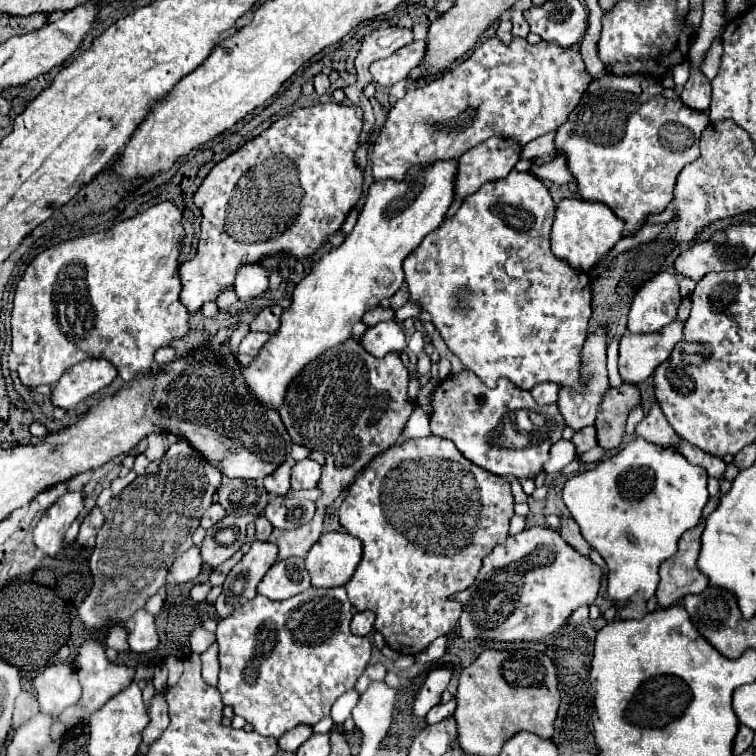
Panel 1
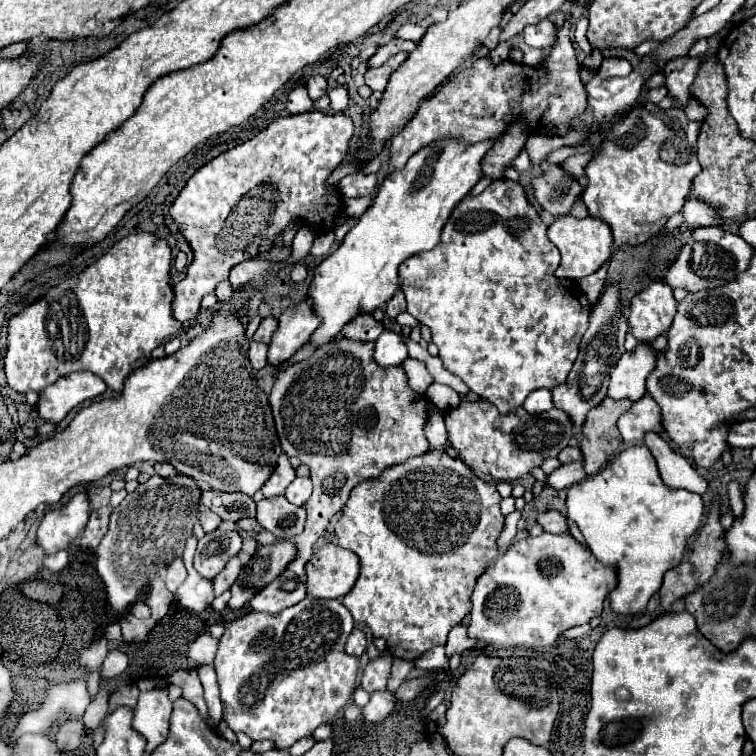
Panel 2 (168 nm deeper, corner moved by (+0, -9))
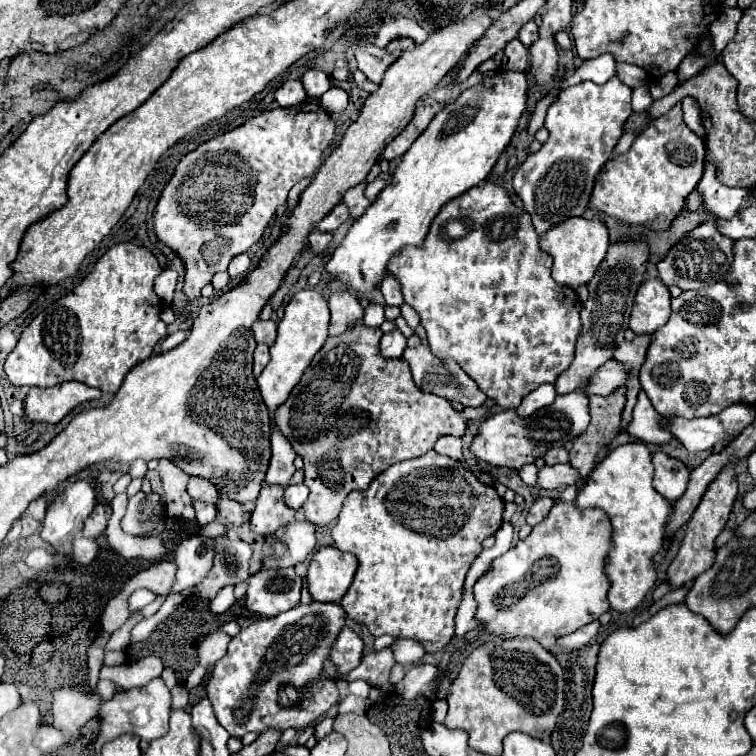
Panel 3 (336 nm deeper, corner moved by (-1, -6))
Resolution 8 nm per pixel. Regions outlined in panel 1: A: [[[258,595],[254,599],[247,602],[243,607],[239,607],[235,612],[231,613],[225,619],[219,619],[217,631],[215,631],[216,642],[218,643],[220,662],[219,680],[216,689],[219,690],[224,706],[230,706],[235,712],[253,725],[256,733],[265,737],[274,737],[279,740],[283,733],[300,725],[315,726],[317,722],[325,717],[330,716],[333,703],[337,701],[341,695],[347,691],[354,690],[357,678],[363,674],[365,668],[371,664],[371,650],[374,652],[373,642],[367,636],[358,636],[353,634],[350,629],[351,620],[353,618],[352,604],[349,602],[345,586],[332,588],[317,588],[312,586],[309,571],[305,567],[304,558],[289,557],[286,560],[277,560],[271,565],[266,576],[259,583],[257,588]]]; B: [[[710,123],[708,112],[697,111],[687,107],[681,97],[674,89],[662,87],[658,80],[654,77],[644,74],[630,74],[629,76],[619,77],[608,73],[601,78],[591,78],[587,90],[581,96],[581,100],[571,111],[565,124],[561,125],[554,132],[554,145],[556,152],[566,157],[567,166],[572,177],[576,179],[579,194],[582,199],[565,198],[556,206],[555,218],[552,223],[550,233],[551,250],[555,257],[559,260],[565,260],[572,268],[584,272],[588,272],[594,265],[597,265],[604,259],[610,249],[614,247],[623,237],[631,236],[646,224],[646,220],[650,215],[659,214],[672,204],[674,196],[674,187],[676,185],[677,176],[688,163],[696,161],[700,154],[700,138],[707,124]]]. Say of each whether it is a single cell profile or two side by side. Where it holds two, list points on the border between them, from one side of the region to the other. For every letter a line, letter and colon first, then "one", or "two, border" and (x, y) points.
A: two, border (312, 586), (283, 600), (274, 600), (263, 594), (258, 594)
B: two, border (582, 199), (606, 204), (623, 221), (623, 236)

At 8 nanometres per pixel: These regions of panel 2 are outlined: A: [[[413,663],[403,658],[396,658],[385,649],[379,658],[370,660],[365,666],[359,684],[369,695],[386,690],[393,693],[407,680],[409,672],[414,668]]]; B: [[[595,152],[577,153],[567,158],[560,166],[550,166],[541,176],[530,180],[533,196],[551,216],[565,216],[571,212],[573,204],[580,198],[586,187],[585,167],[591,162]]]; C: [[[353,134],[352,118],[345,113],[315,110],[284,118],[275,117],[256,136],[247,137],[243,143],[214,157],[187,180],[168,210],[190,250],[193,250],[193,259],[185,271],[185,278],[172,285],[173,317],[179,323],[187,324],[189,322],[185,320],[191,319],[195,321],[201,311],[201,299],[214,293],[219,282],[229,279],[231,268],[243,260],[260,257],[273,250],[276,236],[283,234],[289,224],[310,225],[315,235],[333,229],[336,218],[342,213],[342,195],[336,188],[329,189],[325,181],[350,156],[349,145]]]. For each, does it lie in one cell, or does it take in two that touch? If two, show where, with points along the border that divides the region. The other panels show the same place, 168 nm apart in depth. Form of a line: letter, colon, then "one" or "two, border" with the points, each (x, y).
A: two, border (394, 657), (387, 679), (387, 689)
B: two, border (559, 166), (569, 171), (583, 187)
C: one

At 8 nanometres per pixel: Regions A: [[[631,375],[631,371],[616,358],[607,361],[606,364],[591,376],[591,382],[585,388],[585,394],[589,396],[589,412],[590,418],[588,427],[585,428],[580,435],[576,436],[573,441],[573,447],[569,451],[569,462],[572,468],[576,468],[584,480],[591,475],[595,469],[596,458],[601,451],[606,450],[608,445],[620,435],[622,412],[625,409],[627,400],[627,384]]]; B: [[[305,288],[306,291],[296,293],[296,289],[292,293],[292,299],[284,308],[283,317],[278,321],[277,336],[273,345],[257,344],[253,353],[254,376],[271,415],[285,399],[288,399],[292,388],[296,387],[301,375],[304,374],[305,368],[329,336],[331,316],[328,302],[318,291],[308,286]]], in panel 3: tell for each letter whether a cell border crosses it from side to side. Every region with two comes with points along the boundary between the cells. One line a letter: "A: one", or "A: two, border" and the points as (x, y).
A: two, border (625, 389), (621, 387), (608, 396), (594, 393), (588, 395)
B: two, border (269, 346), (269, 360), (256, 377)

